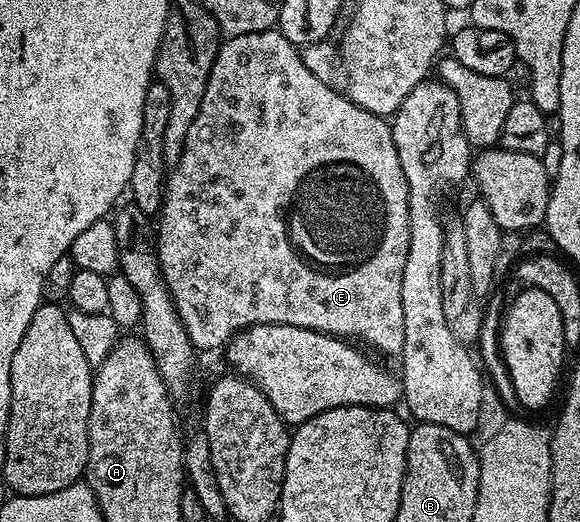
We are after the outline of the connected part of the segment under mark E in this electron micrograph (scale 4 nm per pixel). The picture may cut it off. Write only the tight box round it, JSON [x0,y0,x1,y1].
[156,29,410,355]

